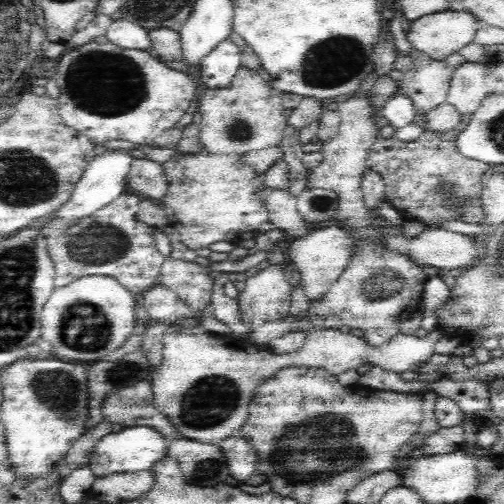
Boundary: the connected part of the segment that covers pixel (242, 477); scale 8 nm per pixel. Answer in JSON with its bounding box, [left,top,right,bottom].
[220,436,256,482]

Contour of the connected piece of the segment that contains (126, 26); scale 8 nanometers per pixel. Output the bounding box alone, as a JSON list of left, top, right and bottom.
[106,20,154,54]

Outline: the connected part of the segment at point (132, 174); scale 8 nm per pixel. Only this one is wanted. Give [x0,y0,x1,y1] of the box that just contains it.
[128,158,168,204]

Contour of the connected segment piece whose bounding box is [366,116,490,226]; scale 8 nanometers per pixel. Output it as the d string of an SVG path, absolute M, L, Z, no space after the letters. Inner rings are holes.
M462 116L462 124L458 124L456 130L452 130L448 134L438 134L438 132L424 130L424 134L414 142L400 142L400 140L394 140L394 138L384 138L384 140L376 138L376 142L372 144L372 148L368 152L366 166L372 172L378 172L378 176L382 176L382 180L386 184L386 202L390 202L402 214L402 218L406 222L420 222L420 224L428 226L428 222L458 220L458 214L450 208L450 200L454 200L454 198L480 198L482 178L488 174L490 164L476 162L476 160L470 160L470 158L462 156L458 146L456 146L456 140L458 140L460 132L468 126L468 120L470 120L468 116ZM440 186L454 186L454 192L448 194L448 196L442 196L438 192Z

